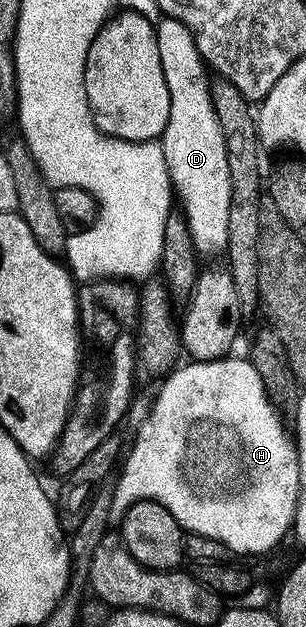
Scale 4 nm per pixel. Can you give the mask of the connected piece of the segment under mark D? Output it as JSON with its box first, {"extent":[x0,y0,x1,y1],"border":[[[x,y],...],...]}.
{"extent":[156,17,230,256],"border":[[[163,17],[156,29],[164,84],[168,84],[170,93],[168,124],[160,139],[170,173],[170,184],[177,201],[182,201],[180,210],[186,215],[195,250],[202,256],[221,255],[228,244],[230,177],[228,156],[224,152],[224,132],[220,132],[220,120],[214,111],[211,83],[206,82],[208,67],[196,48],[192,32],[188,32],[180,20]]]}

